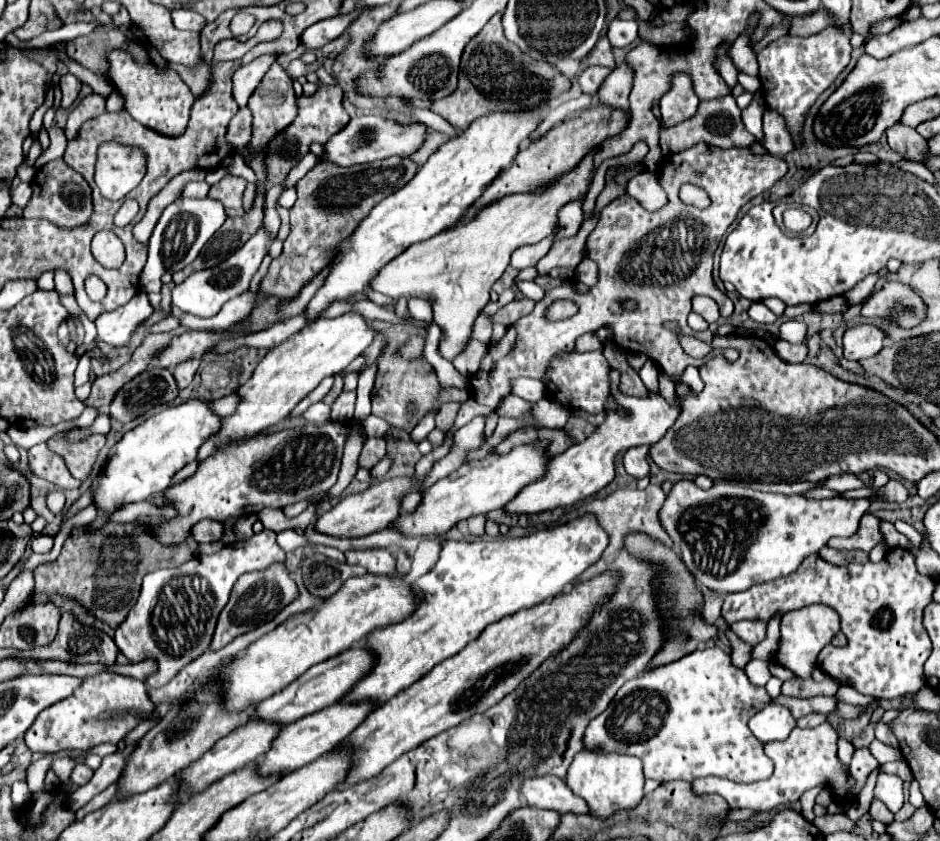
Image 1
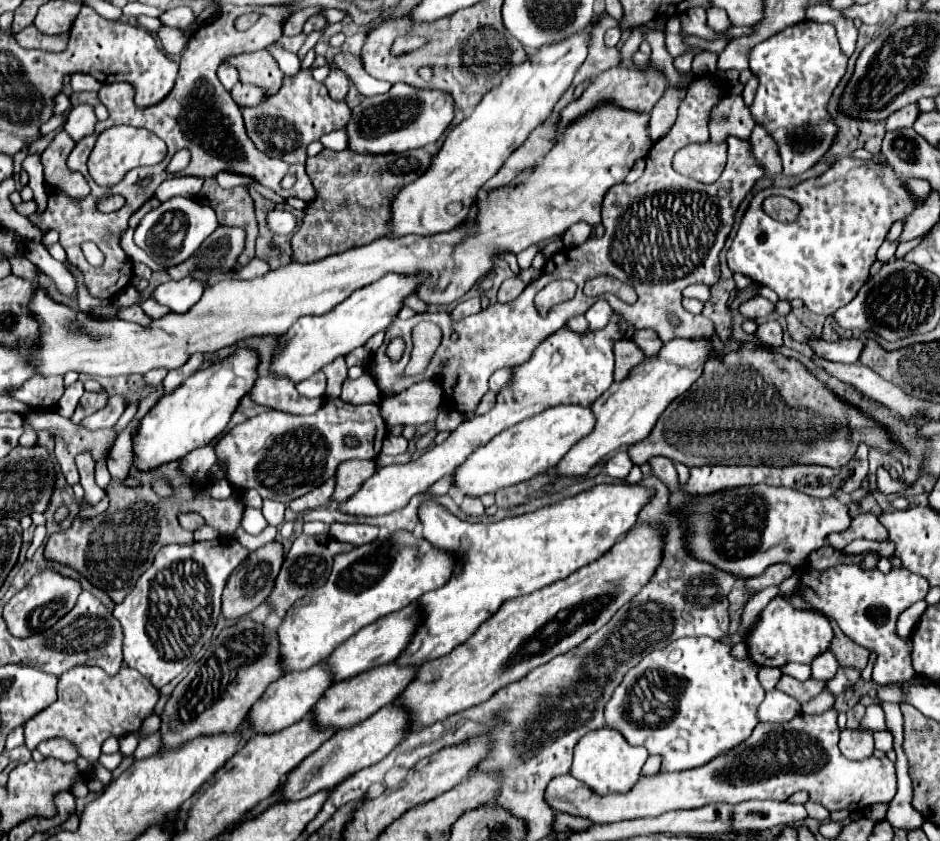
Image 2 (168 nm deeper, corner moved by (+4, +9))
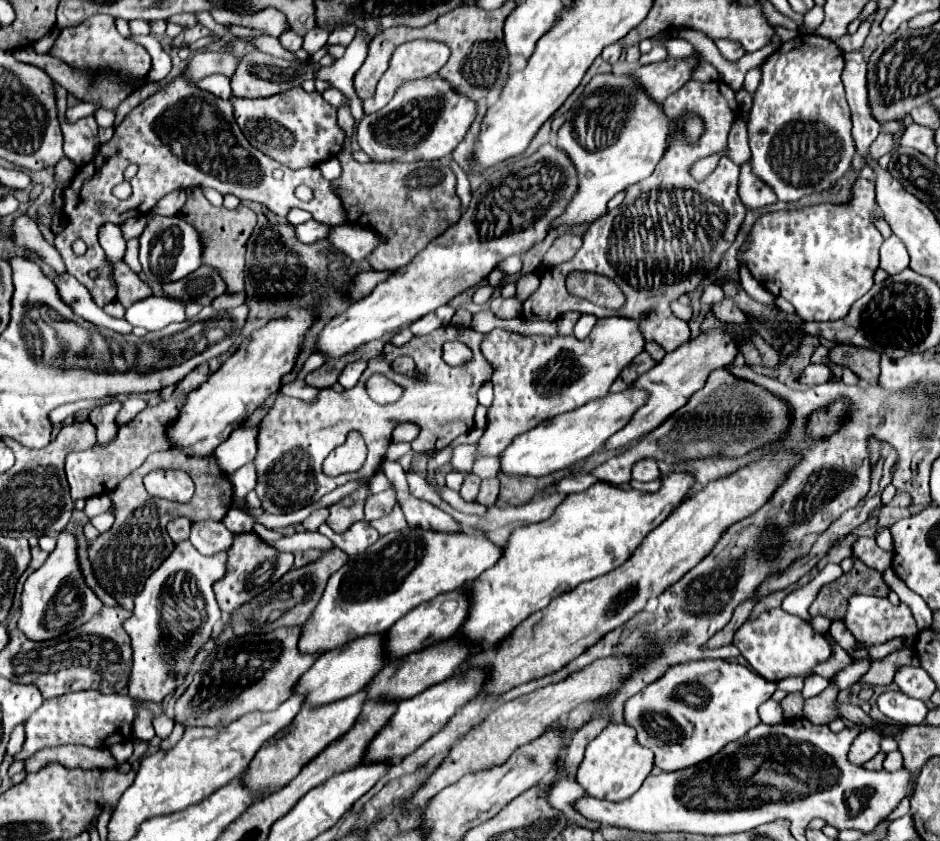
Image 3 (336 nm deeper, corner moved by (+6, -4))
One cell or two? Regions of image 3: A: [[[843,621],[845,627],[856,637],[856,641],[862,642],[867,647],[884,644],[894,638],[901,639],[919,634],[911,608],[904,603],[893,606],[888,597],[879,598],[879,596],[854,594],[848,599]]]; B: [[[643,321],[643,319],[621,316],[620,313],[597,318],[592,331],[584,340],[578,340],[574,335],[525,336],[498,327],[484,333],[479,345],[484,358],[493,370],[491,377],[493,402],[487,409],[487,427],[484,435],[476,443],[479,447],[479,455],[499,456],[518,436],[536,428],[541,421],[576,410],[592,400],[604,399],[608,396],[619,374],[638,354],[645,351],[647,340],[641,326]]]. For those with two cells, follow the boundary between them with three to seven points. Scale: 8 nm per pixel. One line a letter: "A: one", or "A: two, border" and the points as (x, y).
A: one
B: one

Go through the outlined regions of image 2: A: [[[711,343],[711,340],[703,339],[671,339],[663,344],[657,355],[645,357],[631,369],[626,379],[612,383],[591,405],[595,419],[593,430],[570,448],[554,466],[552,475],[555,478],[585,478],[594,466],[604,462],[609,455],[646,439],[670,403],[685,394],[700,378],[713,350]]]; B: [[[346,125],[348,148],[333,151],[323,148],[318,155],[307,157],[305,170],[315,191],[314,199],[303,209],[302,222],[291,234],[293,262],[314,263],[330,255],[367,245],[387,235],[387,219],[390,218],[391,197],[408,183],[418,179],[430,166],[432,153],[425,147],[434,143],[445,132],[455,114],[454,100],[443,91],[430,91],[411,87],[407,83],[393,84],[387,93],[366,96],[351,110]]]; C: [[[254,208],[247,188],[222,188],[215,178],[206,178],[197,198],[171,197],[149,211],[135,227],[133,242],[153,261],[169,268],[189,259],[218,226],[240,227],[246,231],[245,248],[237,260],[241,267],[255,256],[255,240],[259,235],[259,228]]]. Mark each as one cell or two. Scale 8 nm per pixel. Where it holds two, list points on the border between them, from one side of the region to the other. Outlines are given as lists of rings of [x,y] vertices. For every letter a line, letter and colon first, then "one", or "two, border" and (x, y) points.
A: one
B: two, border (347, 148), (361, 154), (392, 153), (401, 152), (409, 148), (424, 148)
C: two, border (196, 199), (204, 202), (214, 211), (219, 225)

